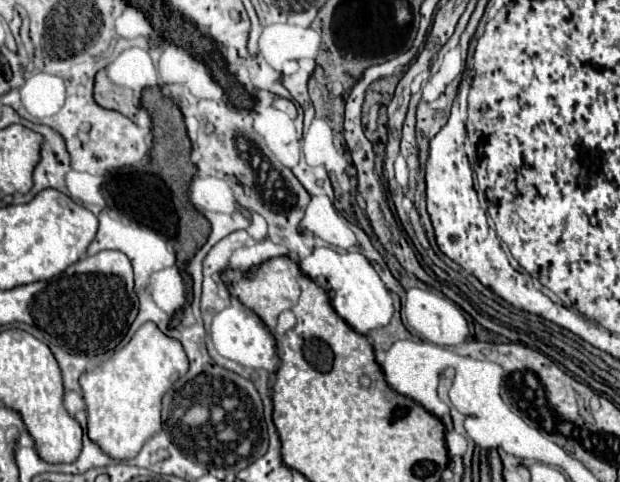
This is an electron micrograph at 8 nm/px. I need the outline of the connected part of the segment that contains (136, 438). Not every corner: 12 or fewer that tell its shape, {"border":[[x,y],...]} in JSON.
{"border":[[143,324],[81,376],[89,438],[135,458],[161,398],[189,370],[179,340]]}

